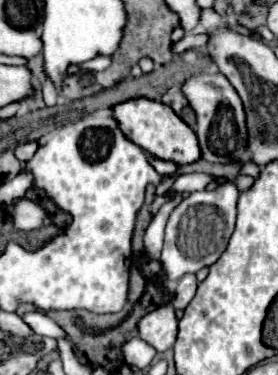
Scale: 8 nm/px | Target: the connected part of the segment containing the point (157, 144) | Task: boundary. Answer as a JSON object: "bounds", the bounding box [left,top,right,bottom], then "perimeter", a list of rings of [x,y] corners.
{"bounds":[112,97,200,165],"perimeter":[[[146,97],[138,99],[128,99],[124,103],[118,103],[112,107],[112,113],[116,117],[116,123],[120,125],[120,131],[130,139],[134,145],[142,147],[150,155],[172,161],[178,165],[188,165],[200,159],[200,147],[194,131],[164,103],[152,101]]]}

